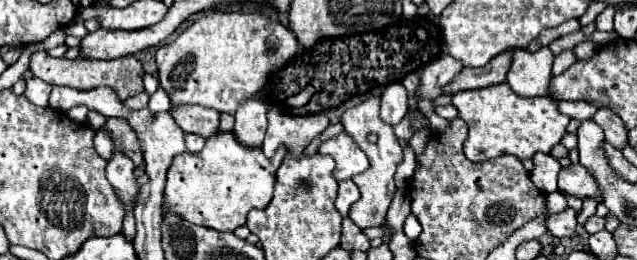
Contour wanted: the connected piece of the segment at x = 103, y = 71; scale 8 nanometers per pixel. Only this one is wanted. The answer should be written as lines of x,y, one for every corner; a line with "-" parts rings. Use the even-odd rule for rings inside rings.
35,52
29,64
31,72
49,84
61,84
75,90
91,90
99,84
107,84
115,90
121,100
137,96
143,92
143,66
135,56
115,58
115,60
65,60
65,58
51,58
47,52

